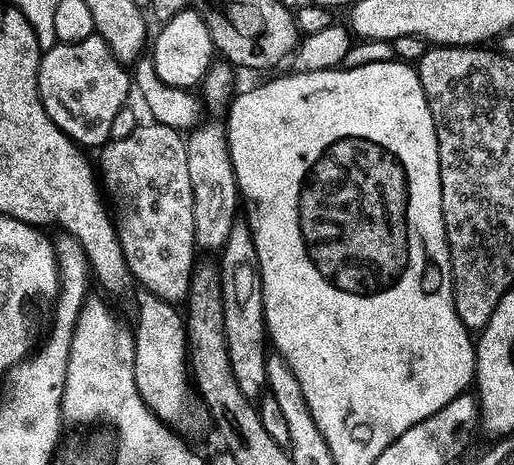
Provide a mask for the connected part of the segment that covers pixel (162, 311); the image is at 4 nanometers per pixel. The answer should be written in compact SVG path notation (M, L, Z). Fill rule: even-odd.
M143 293L138 302L138 323L133 323L134 343L136 344L136 388L148 404L148 408L158 419L169 427L179 426L182 430L190 430L198 422L198 415L203 415L203 407L190 399L192 394L192 374L188 369L191 361L190 340L187 334L187 319L177 305L170 305L154 294Z

